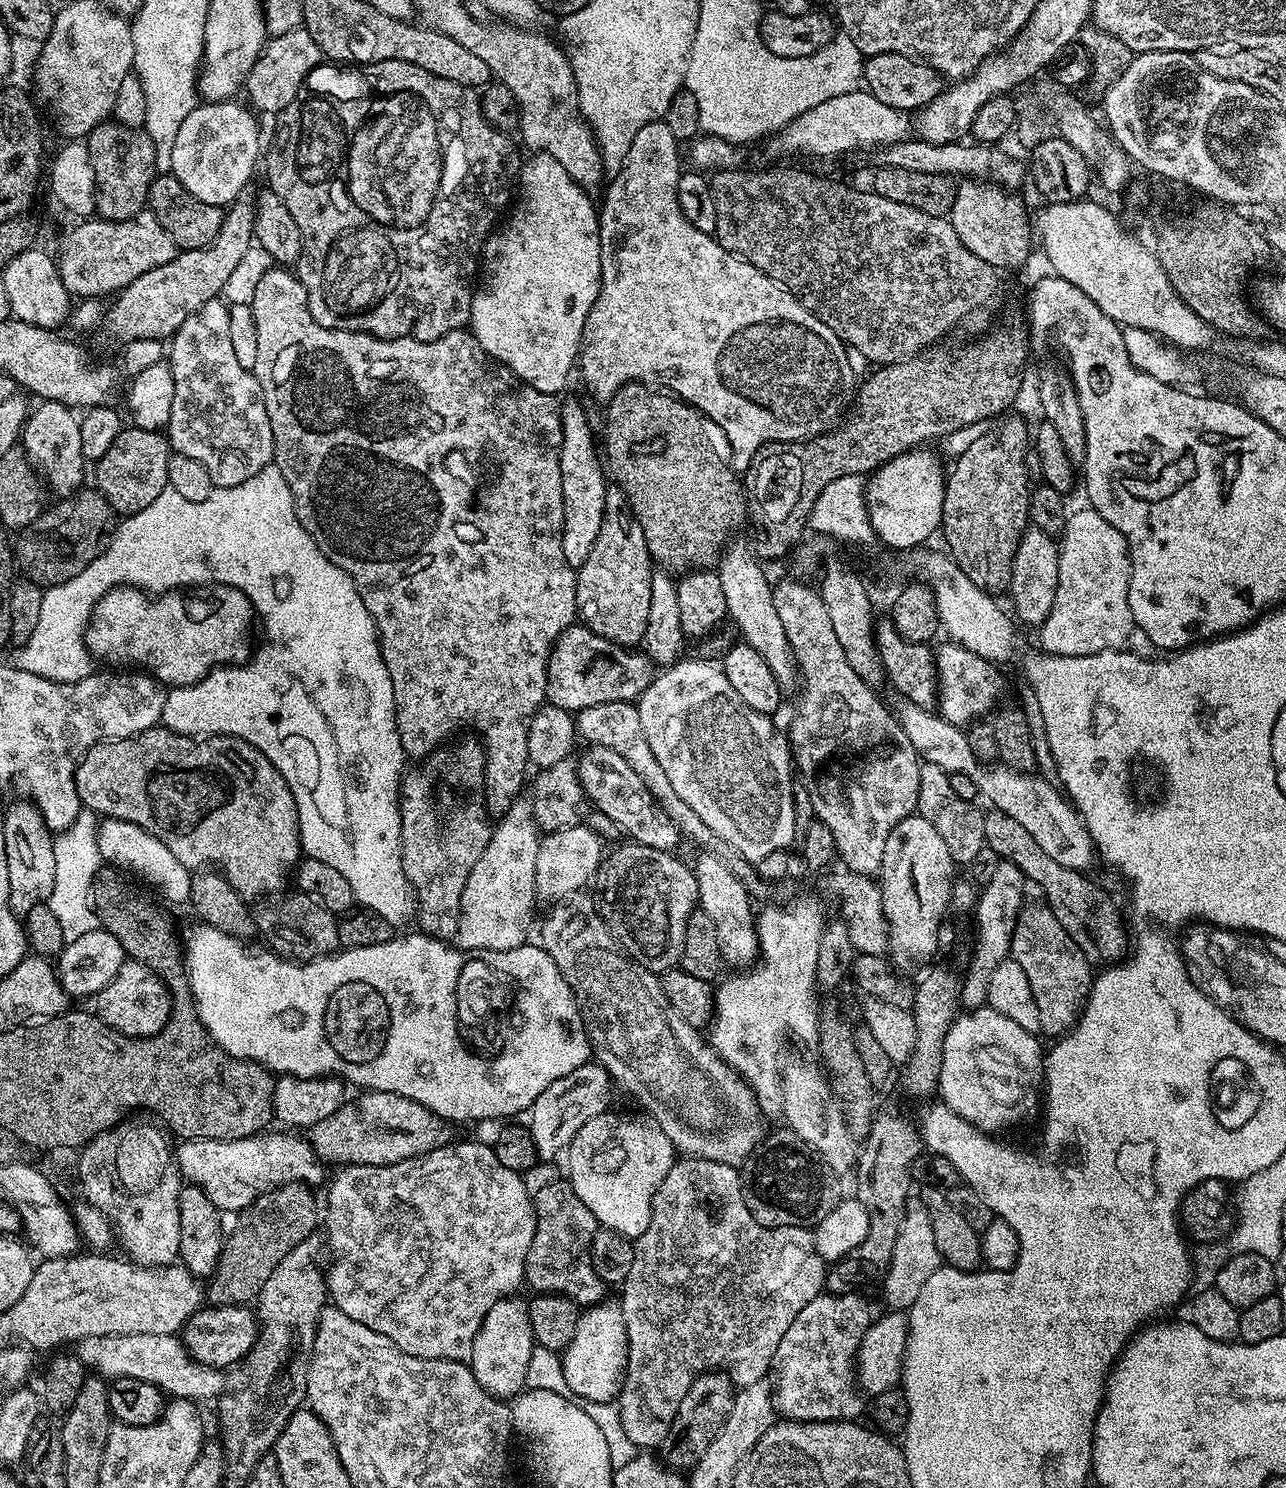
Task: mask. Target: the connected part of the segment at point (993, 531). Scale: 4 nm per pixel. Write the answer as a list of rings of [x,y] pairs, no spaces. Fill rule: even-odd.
[[[1005,415],[993,423],[992,428],[982,438],[976,439],[967,447],[966,452],[955,457],[956,464],[947,473],[944,482],[944,501],[940,528],[944,540],[948,543],[947,551],[956,565],[983,592],[1000,594],[1007,589],[1012,577],[1014,554],[1022,534],[1030,527],[1028,502],[1030,477],[1026,470],[1026,449],[1030,446],[1030,428],[1020,416]]]

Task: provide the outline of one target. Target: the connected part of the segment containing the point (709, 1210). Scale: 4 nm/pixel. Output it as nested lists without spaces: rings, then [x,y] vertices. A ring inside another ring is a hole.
[[[680,1158],[673,1163],[671,1170],[662,1178],[662,1186],[652,1199],[650,1226],[641,1236],[634,1240],[634,1266],[630,1266],[630,1274],[624,1280],[622,1291],[624,1296],[620,1305],[624,1311],[626,1334],[628,1335],[628,1370],[624,1373],[624,1385],[620,1387],[618,1405],[620,1408],[622,1429],[630,1442],[640,1450],[656,1450],[663,1444],[670,1430],[670,1422],[674,1422],[674,1414],[678,1414],[678,1406],[682,1406],[682,1398],[686,1398],[686,1390],[703,1372],[719,1370],[730,1379],[733,1385],[743,1386],[756,1384],[769,1375],[776,1359],[778,1342],[782,1342],[782,1334],[790,1330],[790,1322],[798,1318],[802,1306],[806,1306],[815,1296],[821,1295],[826,1288],[826,1262],[821,1259],[814,1246],[812,1232],[798,1226],[782,1226],[767,1228],[752,1217],[744,1201],[744,1182],[741,1173],[733,1165],[722,1162],[710,1162],[695,1158]]]

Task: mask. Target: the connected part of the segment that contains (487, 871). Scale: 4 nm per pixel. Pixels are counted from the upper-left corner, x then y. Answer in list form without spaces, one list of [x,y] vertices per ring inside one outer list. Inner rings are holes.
[[[531,799],[515,800],[510,810],[493,827],[490,842],[486,850],[482,850],[482,858],[474,862],[474,870],[470,870],[470,878],[466,878],[455,938],[459,947],[470,952],[497,952],[514,950],[529,943],[528,931],[534,928],[532,907],[538,904],[536,871],[541,835],[532,817]]]

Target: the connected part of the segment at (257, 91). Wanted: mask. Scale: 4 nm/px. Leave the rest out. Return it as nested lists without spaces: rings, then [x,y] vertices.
[[[303,26],[290,30],[290,34],[271,37],[257,61],[254,62],[253,69],[249,72],[246,83],[246,93],[248,92],[249,100],[247,103],[257,113],[273,112],[273,114],[279,114],[283,112],[286,106],[290,106],[290,102],[294,102],[305,78],[321,62],[322,53],[318,42],[314,42],[314,38],[310,38],[310,34]]]

